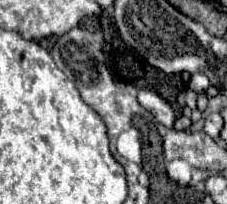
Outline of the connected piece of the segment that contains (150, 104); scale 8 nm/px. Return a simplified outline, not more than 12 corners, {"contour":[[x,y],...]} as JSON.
{"contour":[[139,90],[137,100],[165,128],[173,128],[175,112],[153,90]]}

